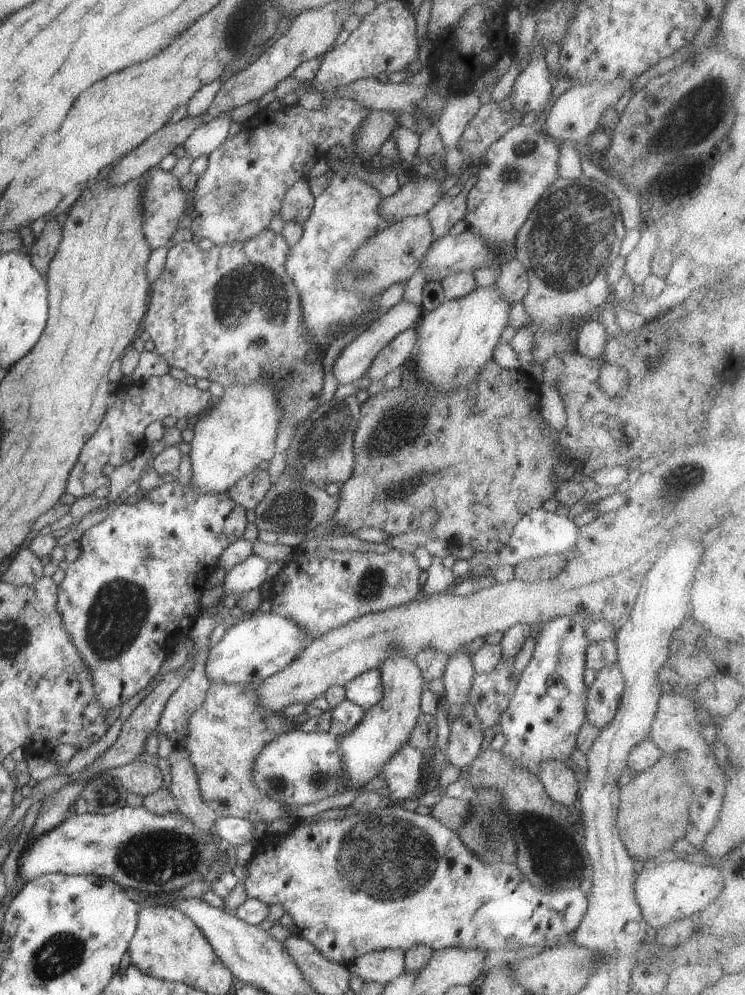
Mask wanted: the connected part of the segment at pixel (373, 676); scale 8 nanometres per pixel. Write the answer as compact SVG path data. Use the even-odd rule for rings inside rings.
M370 670L350 680L345 687L345 699L358 704L365 712L373 708L383 698L380 672Z

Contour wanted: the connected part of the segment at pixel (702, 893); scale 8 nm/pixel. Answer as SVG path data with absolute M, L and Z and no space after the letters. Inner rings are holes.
M661 859L646 860L639 865L636 880L634 880L634 894L640 906L640 912L648 927L661 929L668 923L679 921L682 918L700 914L706 906L722 890L722 878L716 868L702 866L680 860L666 862Z

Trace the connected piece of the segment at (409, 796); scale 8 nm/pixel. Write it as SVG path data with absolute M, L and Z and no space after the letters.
M409 742L386 760L378 777L386 781L396 802L419 800L429 790L424 778L424 756Z

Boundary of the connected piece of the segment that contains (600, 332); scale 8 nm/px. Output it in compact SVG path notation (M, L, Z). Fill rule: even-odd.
M591 317L581 322L578 328L576 351L586 358L600 360L604 356L606 342L610 337L605 330L605 326Z

